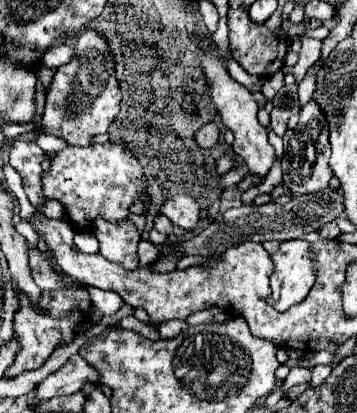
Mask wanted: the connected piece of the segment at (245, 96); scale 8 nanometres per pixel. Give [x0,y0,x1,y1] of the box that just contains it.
[199,38,275,180]

